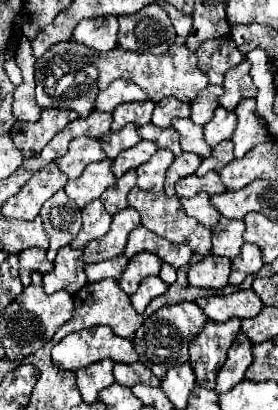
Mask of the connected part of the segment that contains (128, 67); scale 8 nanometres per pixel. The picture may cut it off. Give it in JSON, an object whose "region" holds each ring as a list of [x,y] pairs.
{"region":[[[72,40],[68,42],[60,42],[54,44],[38,62],[36,62],[36,102],[42,108],[68,108],[78,112],[80,118],[88,116],[94,110],[94,102],[100,90],[104,90],[112,80],[116,78],[124,78],[124,80],[132,80],[134,84],[138,84],[144,92],[148,92],[152,102],[160,102],[162,98],[174,96],[182,102],[192,102],[192,96],[196,98],[200,90],[204,90],[208,86],[208,78],[200,72],[200,68],[196,66],[196,54],[190,52],[186,46],[178,46],[172,44],[172,48],[168,48],[168,52],[154,56],[154,54],[140,54],[140,52],[130,52],[124,48],[114,48],[114,52],[104,52],[104,54],[96,54],[92,52],[92,48],[84,46],[84,44],[76,44]]]}

